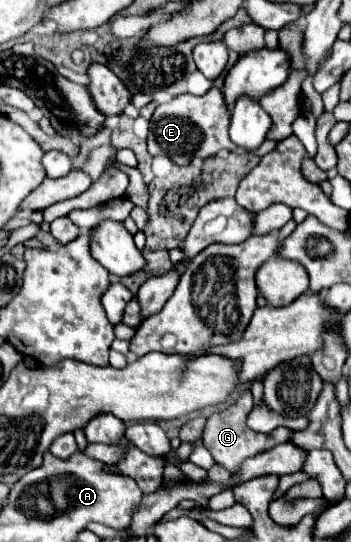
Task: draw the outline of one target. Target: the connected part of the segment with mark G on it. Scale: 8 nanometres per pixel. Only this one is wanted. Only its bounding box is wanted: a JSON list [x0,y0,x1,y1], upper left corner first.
[201,389,291,473]

